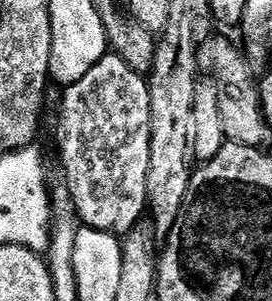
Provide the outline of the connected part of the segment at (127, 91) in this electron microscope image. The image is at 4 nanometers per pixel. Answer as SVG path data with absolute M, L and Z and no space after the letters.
M108 53L103 56L81 81L70 84L63 95L63 104L59 107L59 124L55 127L55 139L59 142L59 159L63 162L63 175L67 178L67 191L78 222L84 227L92 227L116 237L126 237L130 231L140 226L139 218L144 218L147 206L147 178L149 177L149 141L151 140L151 102L149 101L149 83L140 72L129 69L120 55Z

